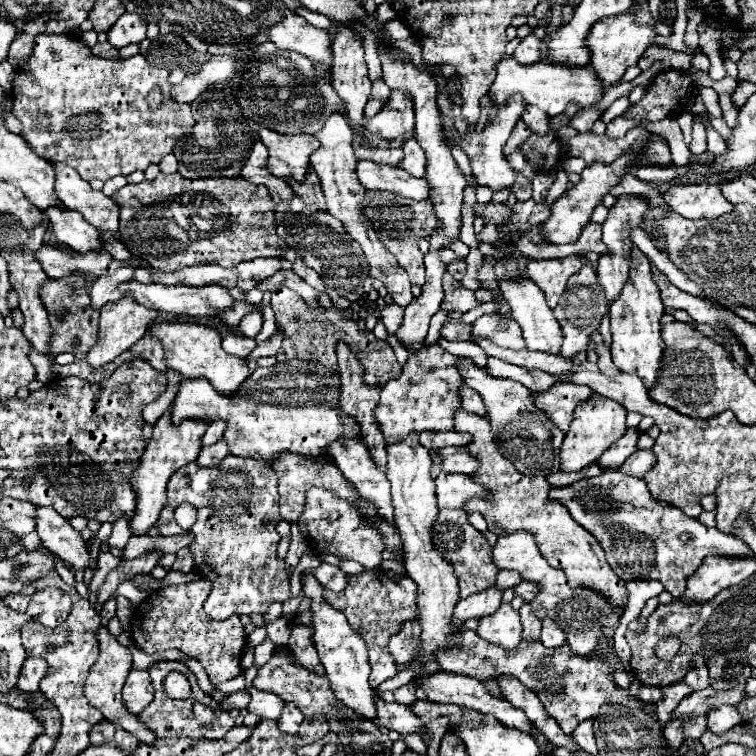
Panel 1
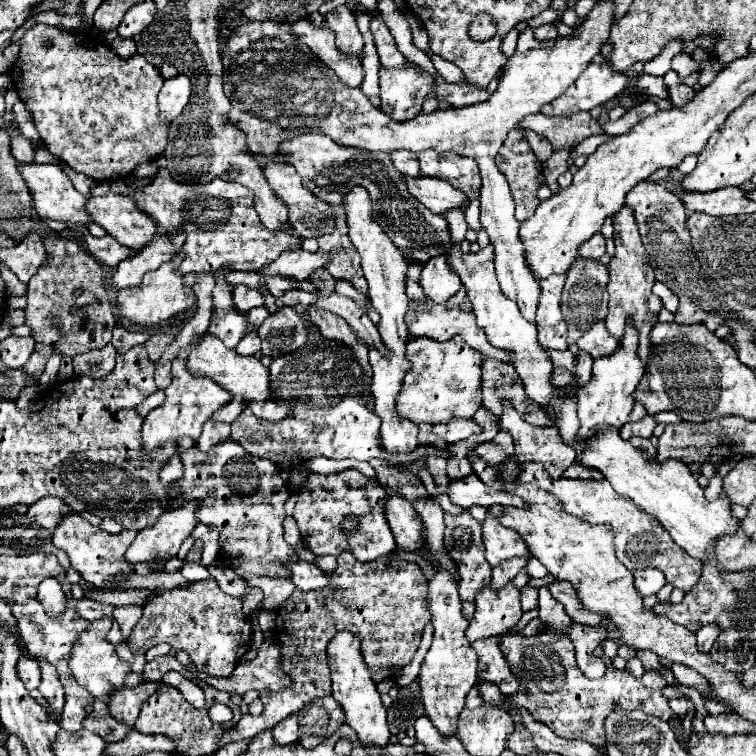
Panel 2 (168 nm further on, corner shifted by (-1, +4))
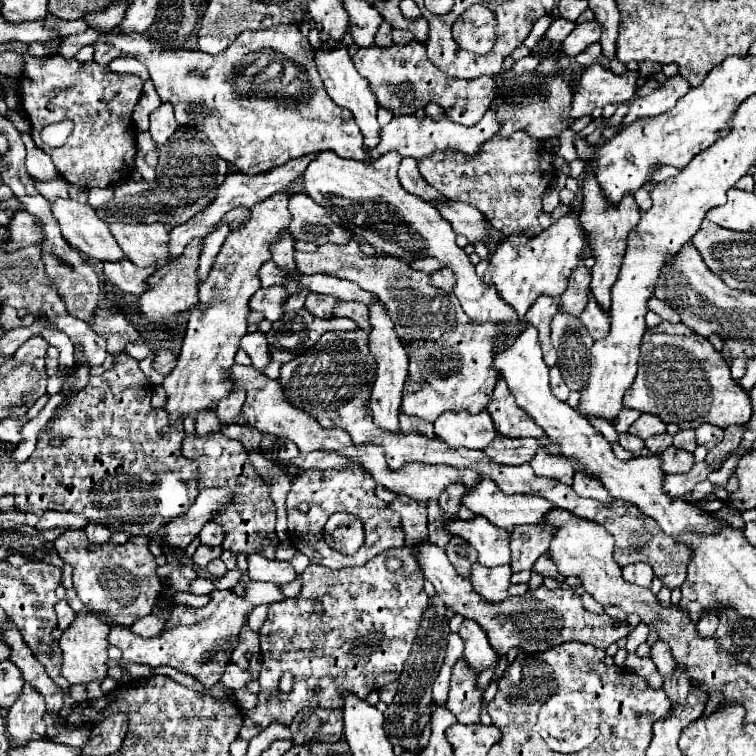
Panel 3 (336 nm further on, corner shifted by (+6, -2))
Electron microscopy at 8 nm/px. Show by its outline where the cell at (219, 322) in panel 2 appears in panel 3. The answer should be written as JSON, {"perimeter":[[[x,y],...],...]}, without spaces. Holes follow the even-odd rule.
{"perimeter":[[[280,190],[280,194],[274,194],[272,198],[268,198],[268,202],[260,202],[252,208],[252,214],[248,218],[248,222],[244,226],[240,226],[238,230],[234,230],[232,234],[228,234],[220,254],[216,256],[216,262],[208,274],[208,280],[200,286],[198,290],[198,298],[200,302],[194,306],[194,310],[190,312],[190,320],[188,320],[188,328],[186,328],[186,336],[178,354],[178,362],[174,366],[174,370],[164,378],[162,388],[166,392],[166,404],[164,410],[168,412],[170,422],[178,422],[184,418],[196,418],[196,414],[200,414],[200,410],[208,410],[212,402],[218,402],[222,398],[228,396],[228,390],[232,390],[232,386],[228,386],[228,368],[234,364],[234,356],[238,352],[238,344],[240,338],[248,332],[248,300],[250,296],[260,288],[260,280],[258,280],[258,270],[260,266],[270,260],[270,242],[274,242],[278,238],[278,234],[282,230],[288,230],[288,222],[290,222],[290,212],[288,212],[288,190]]]}

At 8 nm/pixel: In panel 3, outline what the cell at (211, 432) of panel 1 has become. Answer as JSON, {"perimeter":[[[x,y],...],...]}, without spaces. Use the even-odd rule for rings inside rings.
{"perimeter":[[[232,390],[228,398],[220,400],[214,414],[216,418],[220,418],[222,424],[236,424],[238,416],[240,416],[240,410],[242,410],[242,404],[244,404],[244,390]]]}

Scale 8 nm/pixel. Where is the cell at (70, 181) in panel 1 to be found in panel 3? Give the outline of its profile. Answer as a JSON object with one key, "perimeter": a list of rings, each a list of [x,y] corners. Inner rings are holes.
{"perimeter":[[[112,222],[108,228],[132,264],[144,268],[158,262],[162,264],[168,258],[168,230],[164,224]]]}

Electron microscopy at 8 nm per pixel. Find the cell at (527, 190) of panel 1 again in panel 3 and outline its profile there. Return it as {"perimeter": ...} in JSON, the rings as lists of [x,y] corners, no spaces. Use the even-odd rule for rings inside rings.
{"perimeter":[[[514,132],[508,138],[492,136],[476,156],[464,156],[454,150],[432,154],[430,158],[418,160],[418,170],[444,198],[476,206],[496,230],[508,236],[522,230],[534,234],[542,230],[538,214],[542,210],[542,194],[554,178],[554,166],[552,156],[544,152],[544,144],[524,132]]]}

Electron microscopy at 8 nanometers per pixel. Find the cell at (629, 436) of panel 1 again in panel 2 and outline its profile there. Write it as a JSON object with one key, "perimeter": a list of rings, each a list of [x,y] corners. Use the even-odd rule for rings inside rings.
{"perimeter":[[[647,414],[645,418],[641,418],[641,420],[637,420],[637,422],[633,422],[633,424],[631,424],[631,428],[633,428],[633,436],[651,438],[651,436],[653,436],[655,426],[657,426],[657,420],[655,420],[653,416],[649,416],[649,414]]]}

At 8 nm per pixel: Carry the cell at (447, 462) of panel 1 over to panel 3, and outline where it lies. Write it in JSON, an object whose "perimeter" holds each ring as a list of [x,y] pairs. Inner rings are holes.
{"perimeter":[[[496,436],[486,448],[484,454],[492,458],[496,464],[506,464],[506,466],[518,466],[526,464],[534,454],[538,446],[546,446],[550,454],[560,454],[560,448],[548,440],[548,436],[542,438],[504,438]]]}

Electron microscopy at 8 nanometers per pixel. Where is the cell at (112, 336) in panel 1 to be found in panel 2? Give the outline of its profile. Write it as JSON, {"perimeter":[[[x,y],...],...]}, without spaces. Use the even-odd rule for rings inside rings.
{"perimeter":[[[173,258],[171,262],[163,264],[163,268],[149,272],[147,276],[143,276],[141,284],[135,288],[125,288],[119,292],[119,310],[121,314],[131,320],[133,324],[141,324],[141,326],[151,326],[151,324],[159,324],[163,320],[167,320],[169,316],[183,312],[191,306],[195,306],[197,298],[191,290],[191,286],[185,284],[183,274],[177,272],[181,264],[181,258]]]}

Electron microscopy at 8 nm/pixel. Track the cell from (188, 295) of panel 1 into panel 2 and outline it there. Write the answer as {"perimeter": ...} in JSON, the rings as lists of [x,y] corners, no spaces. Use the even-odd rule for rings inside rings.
{"perimeter":[[[235,286],[233,288],[233,302],[241,314],[247,314],[251,308],[265,304],[261,288],[249,288],[249,286]]]}

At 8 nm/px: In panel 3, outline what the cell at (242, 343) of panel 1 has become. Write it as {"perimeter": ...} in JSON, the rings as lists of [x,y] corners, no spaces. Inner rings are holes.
{"perimeter":[[[262,332],[246,334],[246,336],[240,340],[240,348],[252,358],[252,366],[254,366],[256,370],[264,370],[264,366],[270,362],[268,342],[266,342],[266,336],[264,336]]]}

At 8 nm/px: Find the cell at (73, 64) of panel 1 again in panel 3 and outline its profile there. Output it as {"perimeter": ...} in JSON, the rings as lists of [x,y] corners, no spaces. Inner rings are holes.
{"perimeter":[[[28,52],[24,56],[24,70],[18,78],[20,86],[20,100],[22,110],[28,114],[28,120],[32,124],[32,138],[38,148],[42,148],[46,154],[50,154],[54,166],[58,168],[60,176],[68,180],[70,184],[76,184],[80,188],[106,188],[116,186],[120,182],[126,182],[132,178],[134,160],[136,160],[136,140],[134,140],[134,126],[132,126],[132,110],[138,104],[142,96],[142,78],[136,74],[116,74],[110,68],[100,66],[98,62],[78,62],[76,58],[64,58],[62,54],[46,56],[46,58],[34,58]],[[60,120],[72,120],[74,130],[68,136],[66,144],[60,148],[50,148],[42,142],[40,132],[50,122]]]}

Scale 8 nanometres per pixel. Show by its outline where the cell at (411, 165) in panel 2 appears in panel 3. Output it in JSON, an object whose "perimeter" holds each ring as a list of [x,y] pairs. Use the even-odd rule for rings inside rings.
{"perimeter":[[[404,158],[400,162],[398,178],[400,178],[400,184],[404,186],[404,190],[408,190],[410,194],[420,196],[422,200],[442,198],[438,190],[434,190],[432,186],[428,186],[428,182],[424,182],[424,178],[420,178],[420,172],[418,172],[418,166],[416,166],[416,158]]]}

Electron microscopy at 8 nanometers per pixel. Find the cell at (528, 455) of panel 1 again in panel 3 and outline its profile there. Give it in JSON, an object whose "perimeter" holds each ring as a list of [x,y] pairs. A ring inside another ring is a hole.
{"perimeter":[[[540,450],[540,454],[532,458],[530,466],[538,476],[546,476],[562,484],[572,484],[572,476],[574,476],[572,462],[560,454],[544,454],[544,450]]]}

